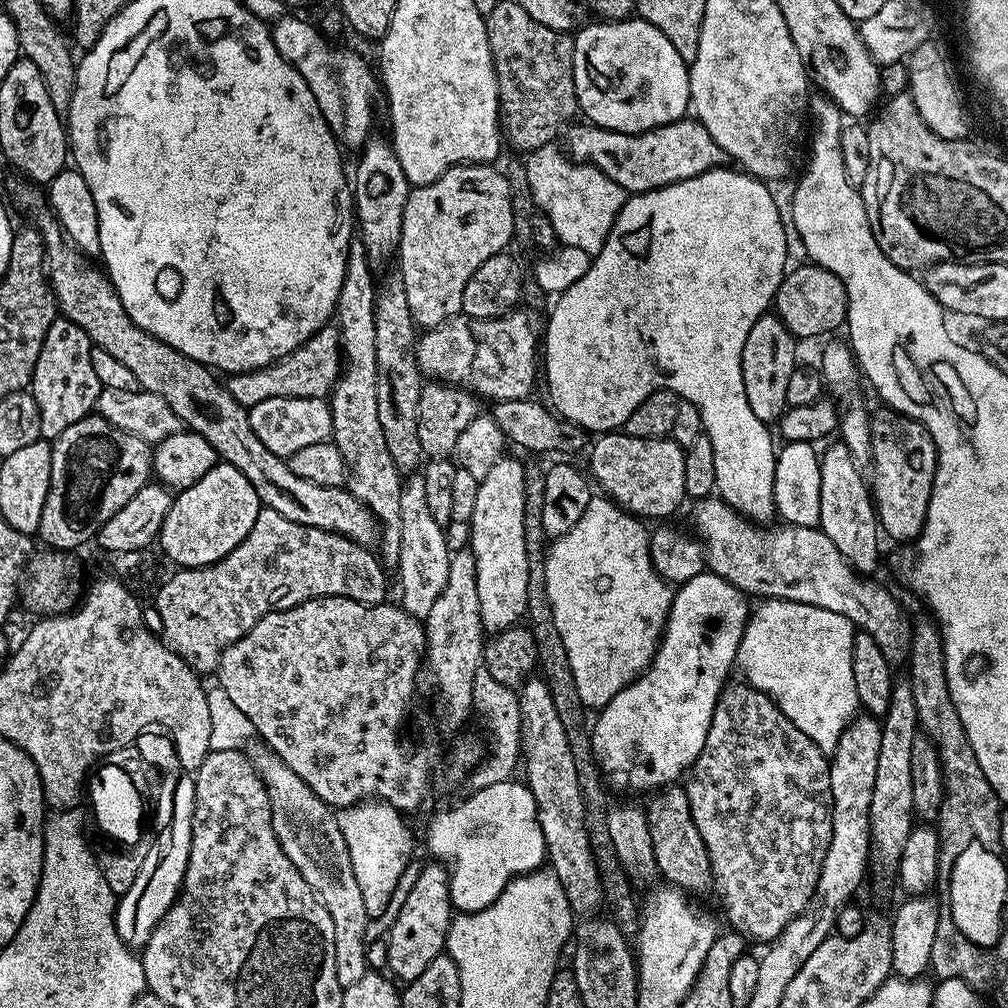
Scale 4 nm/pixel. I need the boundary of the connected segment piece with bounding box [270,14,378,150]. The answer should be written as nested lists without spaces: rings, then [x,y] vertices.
[[[284,14],[271,25],[270,31],[278,54],[282,54],[282,58],[293,64],[302,78],[306,78],[333,134],[345,149],[359,150],[373,135],[372,103],[376,100],[376,92],[378,96],[377,73],[373,65],[371,68],[358,53],[335,48],[328,41],[331,39],[317,25],[316,28],[308,20]]]

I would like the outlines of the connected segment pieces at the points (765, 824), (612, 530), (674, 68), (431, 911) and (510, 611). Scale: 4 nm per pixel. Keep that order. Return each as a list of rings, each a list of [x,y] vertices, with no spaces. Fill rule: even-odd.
[[[747,682],[729,683],[720,693],[720,700],[710,722],[710,730],[706,734],[706,746],[702,746],[702,754],[698,754],[696,763],[690,769],[687,777],[686,791],[690,798],[690,814],[694,814],[694,826],[698,826],[698,834],[702,834],[702,842],[706,842],[706,850],[712,863],[712,879],[715,891],[720,891],[720,900],[724,903],[724,912],[733,929],[741,936],[752,940],[771,942],[777,940],[782,930],[796,916],[804,913],[804,908],[812,900],[816,883],[822,870],[822,862],[832,838],[832,787],[830,786],[830,760],[823,750],[806,734],[784,716],[772,699],[753,688]]]
[[[594,494],[590,498],[586,510],[582,510],[582,518],[578,518],[578,522],[574,522],[574,526],[570,526],[570,530],[566,534],[555,537],[547,549],[545,558],[546,593],[549,594],[550,606],[553,608],[554,623],[558,626],[558,633],[562,636],[563,645],[566,646],[566,655],[570,660],[570,669],[574,674],[578,695],[585,709],[588,710],[605,708],[610,702],[610,698],[614,698],[614,694],[621,692],[626,685],[631,684],[647,668],[656,654],[660,637],[664,634],[664,621],[668,619],[668,611],[672,605],[673,585],[664,581],[654,570],[654,566],[650,562],[650,550],[648,549],[650,532],[647,527],[644,529],[639,523],[643,524],[633,513],[621,508],[607,495]]]
[[[625,18],[596,23],[600,24],[586,25],[585,23],[575,33],[572,42],[574,46],[574,86],[579,111],[585,112],[588,115],[585,117],[597,128],[609,128],[615,132],[657,127],[656,100],[687,101],[689,99],[689,65],[685,64],[683,58],[678,55],[678,50],[674,50],[670,38],[666,38],[666,34],[662,34],[662,30],[658,30],[658,26],[654,26],[648,20]]]
[[[428,862],[417,874],[416,881],[409,886],[408,893],[405,894],[404,901],[392,920],[392,929],[386,933],[387,971],[397,981],[401,980],[400,982],[418,978],[418,974],[422,974],[422,970],[426,970],[426,966],[430,966],[430,962],[434,962],[434,958],[438,958],[445,951],[453,915],[448,869],[439,862]]]
[[[511,458],[498,461],[494,470],[480,481],[470,521],[470,547],[478,574],[478,610],[482,626],[492,634],[517,627],[526,616],[529,567],[523,534],[524,469],[523,463]]]

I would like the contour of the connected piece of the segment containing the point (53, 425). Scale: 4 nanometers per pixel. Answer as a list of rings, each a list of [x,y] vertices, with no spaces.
[[[58,316],[46,330],[38,366],[34,366],[30,391],[40,411],[40,435],[51,442],[59,438],[62,430],[74,426],[95,409],[101,387],[90,354],[94,345],[91,338],[77,323],[65,316]]]

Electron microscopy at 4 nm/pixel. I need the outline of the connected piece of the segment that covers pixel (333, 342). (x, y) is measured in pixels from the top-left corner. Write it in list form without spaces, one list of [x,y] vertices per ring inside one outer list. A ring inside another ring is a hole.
[[[325,326],[315,332],[302,346],[298,346],[289,356],[249,372],[237,372],[229,375],[226,387],[243,408],[258,406],[266,398],[314,398],[327,397],[332,387],[340,379],[342,371],[342,347],[337,329]]]

